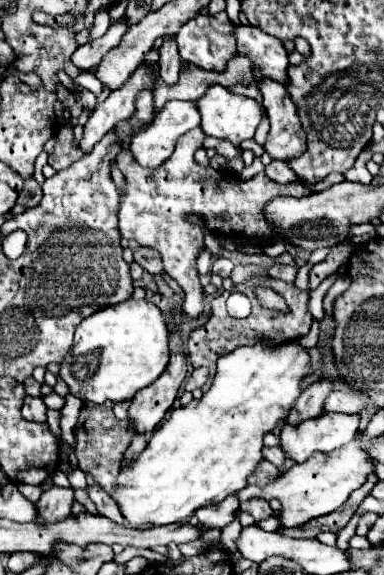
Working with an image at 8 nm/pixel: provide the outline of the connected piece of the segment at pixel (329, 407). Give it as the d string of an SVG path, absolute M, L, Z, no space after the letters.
M332 392L324 404L326 412L344 412L344 414L354 414L354 412L362 412L366 410L366 400L362 396L356 394L348 394L348 392Z

